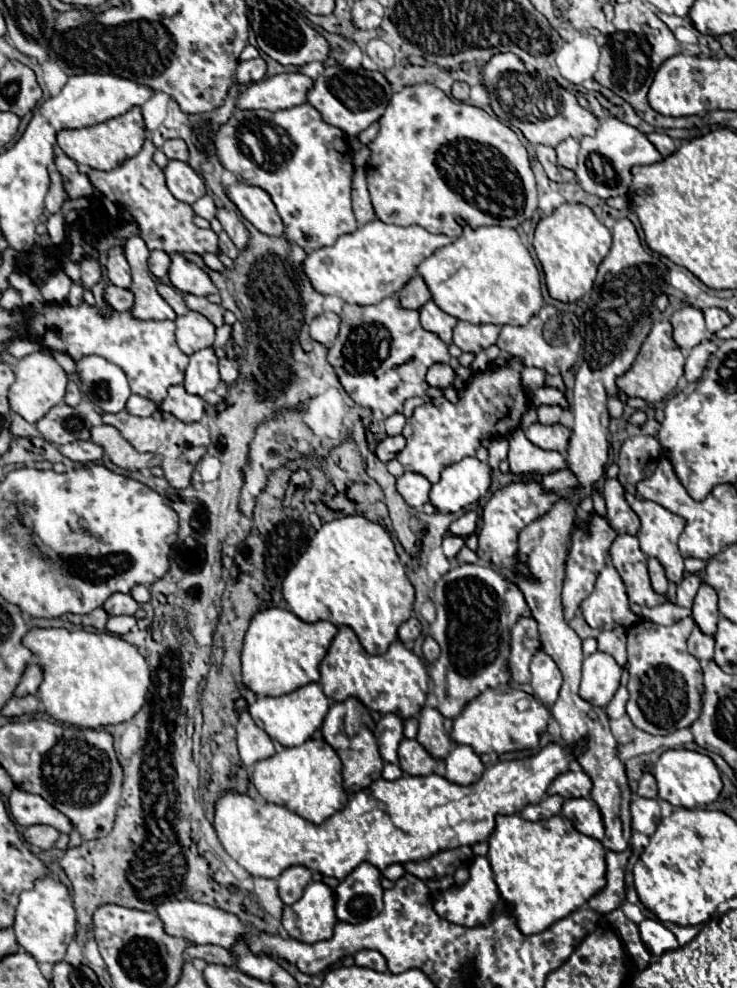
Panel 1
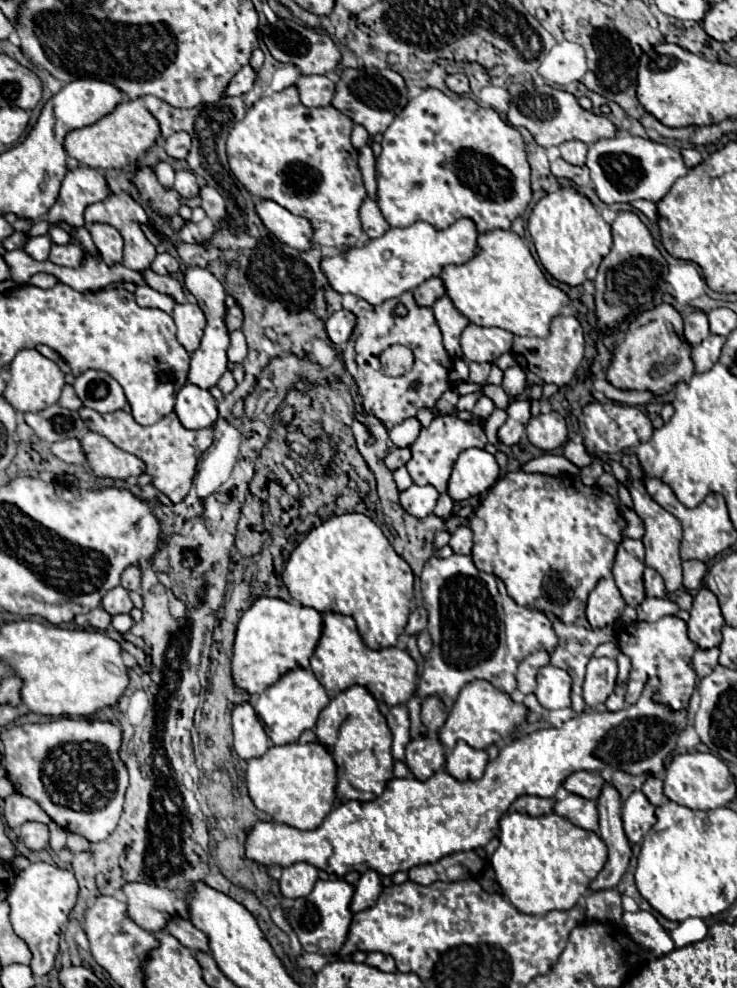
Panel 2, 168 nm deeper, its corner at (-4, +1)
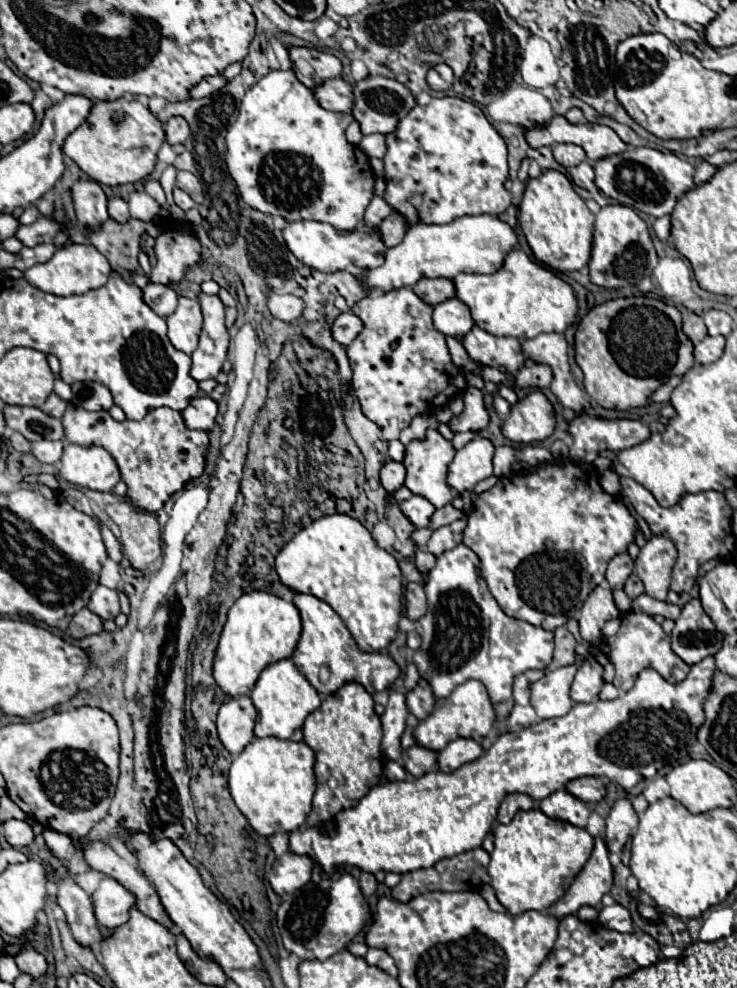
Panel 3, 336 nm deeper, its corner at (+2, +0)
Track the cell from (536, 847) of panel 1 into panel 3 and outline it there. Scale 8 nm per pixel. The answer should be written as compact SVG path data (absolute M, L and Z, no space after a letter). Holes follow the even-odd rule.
M539 809L519 811L509 825L499 823L493 835L495 849L491 853L489 877L497 891L497 899L511 915L529 909L547 911L555 905L593 851L593 837L585 829L551 819Z

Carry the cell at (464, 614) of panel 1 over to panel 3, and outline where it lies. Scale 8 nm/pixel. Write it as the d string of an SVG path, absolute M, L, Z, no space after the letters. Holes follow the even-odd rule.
M457 545L455 549L445 551L443 555L437 557L437 565L425 573L423 589L427 595L429 611L423 619L419 619L415 623L415 629L421 635L423 643L421 643L421 649L415 651L413 663L417 665L421 679L427 679L427 683L431 685L437 699L451 695L451 691L457 685L461 685L469 679L481 681L487 687L489 697L493 699L493 705L497 707L497 721L501 721L513 709L513 701L511 701L513 699L513 677L523 673L525 669L545 669L553 657L555 643L553 643L551 631L545 631L527 621L519 621L519 619L505 615L505 611L497 605L489 588L479 587L479 583L477 583L479 579L483 579L479 575L479 559L465 545Z

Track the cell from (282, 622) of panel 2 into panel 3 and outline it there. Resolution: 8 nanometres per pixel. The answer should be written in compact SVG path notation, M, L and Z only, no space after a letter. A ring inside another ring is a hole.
M265 591L241 595L229 609L227 623L223 627L221 641L217 647L213 663L213 675L217 685L221 687L223 693L231 697L247 695L255 687L257 677L265 667L281 659L289 659L293 655L299 637L301 637L301 615L295 603L283 601L281 597L275 597Z

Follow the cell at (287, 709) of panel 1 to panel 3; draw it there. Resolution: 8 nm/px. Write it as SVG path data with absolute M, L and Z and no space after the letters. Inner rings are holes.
M291 659L277 661L263 669L259 675L255 689L251 691L251 701L257 709L255 721L255 735L257 737L277 737L277 739L291 739L295 729L301 729L305 717L315 711L321 703L319 693L311 687L311 683L299 673Z

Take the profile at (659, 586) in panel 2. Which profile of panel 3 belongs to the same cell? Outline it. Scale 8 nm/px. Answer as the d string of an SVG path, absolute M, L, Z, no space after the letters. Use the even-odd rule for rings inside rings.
M631 575L631 577L627 579L627 583L625 583L625 593L627 593L631 599L639 597L639 595L643 593L643 581L641 581L637 575Z

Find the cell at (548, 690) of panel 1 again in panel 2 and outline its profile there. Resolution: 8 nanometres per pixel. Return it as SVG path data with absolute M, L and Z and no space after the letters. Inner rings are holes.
M545 666L537 674L535 696L547 710L571 708L571 676L555 666Z

